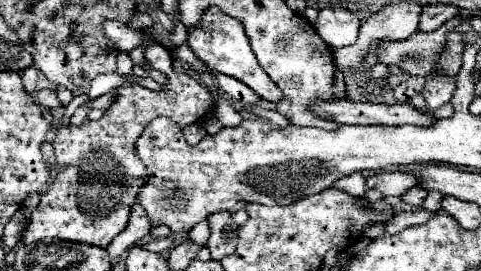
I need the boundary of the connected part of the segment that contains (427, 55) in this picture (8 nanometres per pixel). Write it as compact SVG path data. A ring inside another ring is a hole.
M453 18L439 30L431 34L415 32L411 38L403 42L381 42L375 48L375 56L381 64L395 64L407 74L413 76L429 76L435 70L435 64L439 60L439 54L445 50L445 34L449 28L455 28L459 18Z

